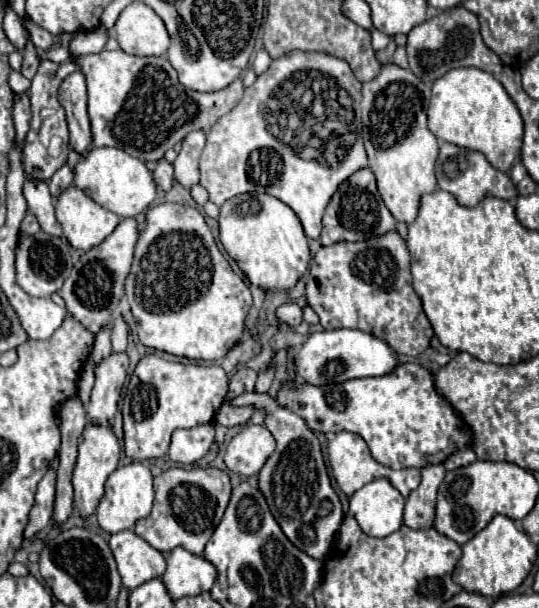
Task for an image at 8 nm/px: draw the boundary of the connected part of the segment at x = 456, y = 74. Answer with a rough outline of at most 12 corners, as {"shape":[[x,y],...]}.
{"shape":[[475,67],[433,83],[437,139],[519,163],[523,119],[503,85]]}

